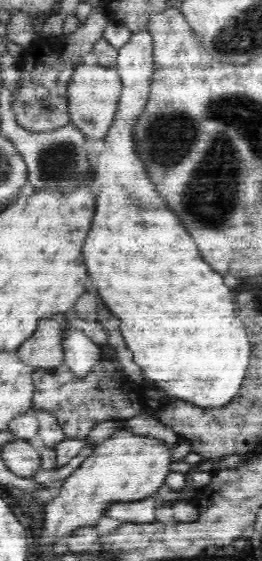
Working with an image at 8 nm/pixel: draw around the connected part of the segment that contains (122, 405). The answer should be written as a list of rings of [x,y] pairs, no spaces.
[[[105,348],[102,361],[86,376],[76,376],[65,365],[36,369],[32,374],[34,396],[30,410],[45,410],[56,418],[65,438],[83,439],[91,428],[106,420],[128,420],[143,412],[142,398],[130,400],[130,396],[118,396],[114,390],[122,390],[123,376],[113,355]]]

